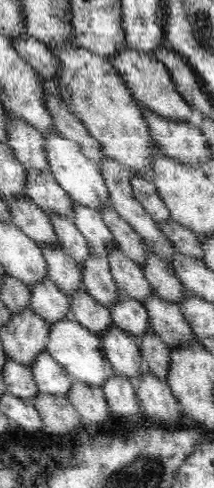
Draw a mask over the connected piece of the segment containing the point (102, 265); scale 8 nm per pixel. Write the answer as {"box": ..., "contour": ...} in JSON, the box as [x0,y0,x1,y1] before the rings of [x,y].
{"box":[80,251,119,309],"contour":[[[91,251],[91,257],[80,267],[83,270],[82,285],[88,294],[108,309],[113,307],[119,299],[119,289],[113,280],[107,256]]]}

